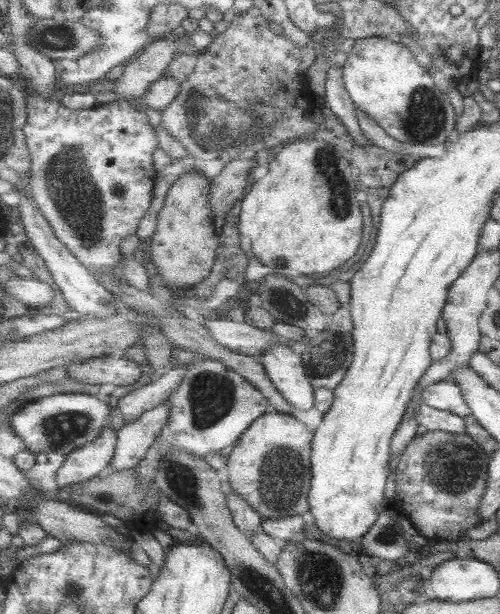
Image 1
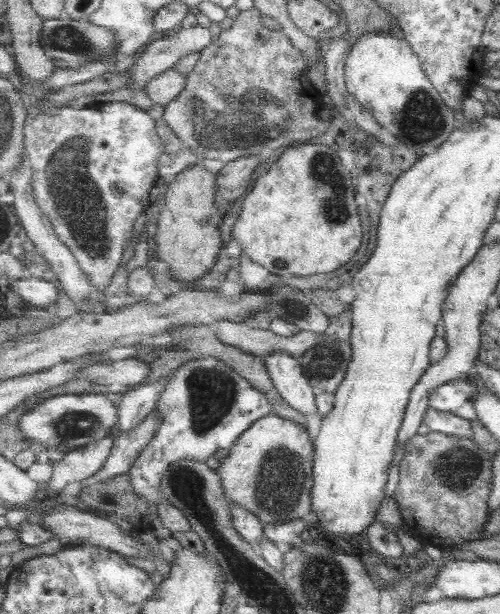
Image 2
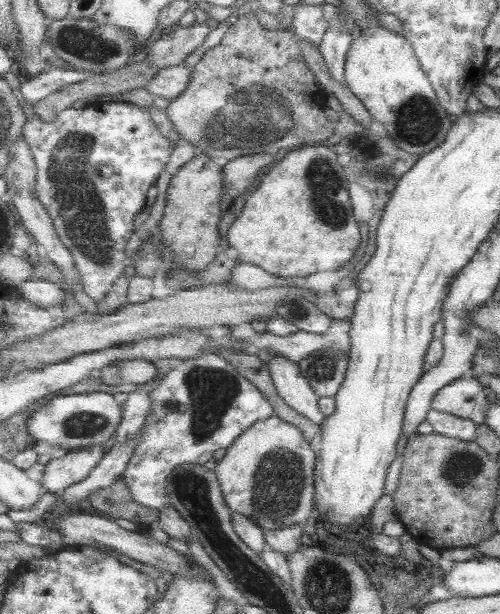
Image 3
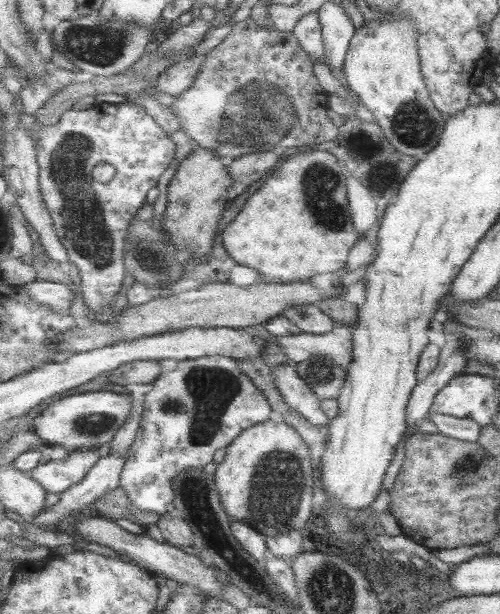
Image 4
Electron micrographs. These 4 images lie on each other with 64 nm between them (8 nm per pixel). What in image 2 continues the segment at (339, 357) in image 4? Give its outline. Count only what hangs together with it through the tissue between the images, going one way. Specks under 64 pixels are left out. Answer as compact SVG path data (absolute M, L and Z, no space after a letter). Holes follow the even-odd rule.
M345 312L345 314L341 314L341 316L331 318L329 330L327 330L325 334L321 334L319 338L315 338L311 332L299 332L299 334L293 336L293 338L281 338L281 336L277 336L275 332L271 332L271 330L249 328L245 322L219 322L219 324L215 324L215 328L217 328L217 332L219 332L219 340L223 340L225 346L241 348L241 350L245 350L245 352L251 354L251 356L267 358L267 356L271 356L273 352L287 352L287 354L291 354L291 356L295 356L295 358L301 360L301 356L305 354L307 348L313 350L313 348L317 348L317 346L321 346L321 344L341 344L341 342L349 342L349 340L351 340L351 332L353 332L353 316L351 316L351 312ZM325 336L327 336L331 342L323 342Z

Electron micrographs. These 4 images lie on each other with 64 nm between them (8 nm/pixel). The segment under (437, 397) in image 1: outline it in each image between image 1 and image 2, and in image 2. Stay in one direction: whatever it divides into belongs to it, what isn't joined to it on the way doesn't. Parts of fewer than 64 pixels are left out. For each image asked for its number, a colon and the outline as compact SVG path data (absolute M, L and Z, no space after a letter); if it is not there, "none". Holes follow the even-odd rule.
2: M457 378L457 380L447 382L445 386L435 388L431 392L429 402L431 402L431 408L435 410L457 414L467 420L479 420L477 410L475 410L475 404L477 404L475 396L477 396L475 382Z

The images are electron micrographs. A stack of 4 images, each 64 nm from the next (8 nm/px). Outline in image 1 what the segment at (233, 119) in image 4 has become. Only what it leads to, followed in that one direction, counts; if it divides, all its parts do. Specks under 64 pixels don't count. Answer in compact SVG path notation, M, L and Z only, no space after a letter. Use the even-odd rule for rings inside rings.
M253 4L247 12L237 14L231 26L223 34L217 34L207 50L199 52L199 66L195 68L195 74L181 84L181 92L175 102L161 112L161 126L167 128L167 132L183 146L187 146L189 154L199 162L219 158L229 164L237 158L253 156L259 150L283 148L297 140L309 138L319 128L319 124L311 122L309 114L321 104L321 100L309 90L307 76L299 70L299 50L301 48L295 46L291 38L285 34L281 36L279 30L273 30L263 12Z

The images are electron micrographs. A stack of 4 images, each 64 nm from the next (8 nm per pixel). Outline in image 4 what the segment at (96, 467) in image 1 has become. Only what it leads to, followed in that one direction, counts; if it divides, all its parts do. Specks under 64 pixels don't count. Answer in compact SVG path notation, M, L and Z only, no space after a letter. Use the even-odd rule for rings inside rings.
M97 448L89 450L89 452L75 452L59 462L47 462L41 464L33 470L33 478L37 482L41 482L51 494L65 494L67 490L71 490L75 484L83 482L87 478L87 474L95 468L95 464L101 460L101 454L97 452Z

